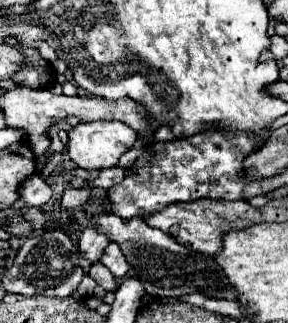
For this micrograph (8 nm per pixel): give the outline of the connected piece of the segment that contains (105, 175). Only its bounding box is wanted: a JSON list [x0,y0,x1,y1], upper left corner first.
[89,167,126,189]

